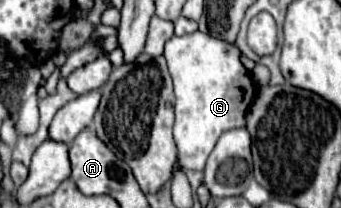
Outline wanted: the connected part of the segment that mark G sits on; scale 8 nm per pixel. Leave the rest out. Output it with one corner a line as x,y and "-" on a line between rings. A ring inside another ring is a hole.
210,34
172,36
166,42
164,58
168,60
176,92
174,140
178,146
178,164
184,170
204,170
220,134
246,124
244,116
256,96
256,86
240,62
240,50

